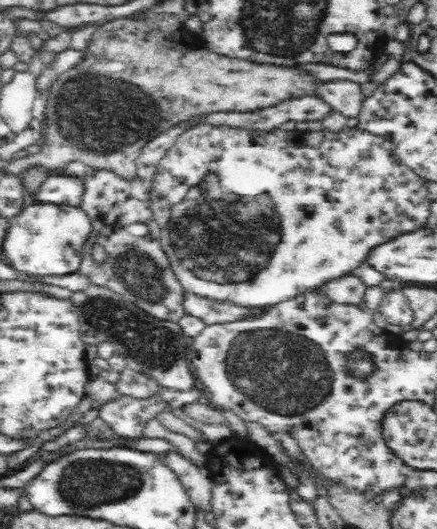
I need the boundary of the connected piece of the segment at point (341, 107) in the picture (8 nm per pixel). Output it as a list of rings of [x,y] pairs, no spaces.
[[[353,80],[318,81],[315,94],[331,110],[341,112],[347,118],[355,118],[359,114],[364,100],[359,84]]]

